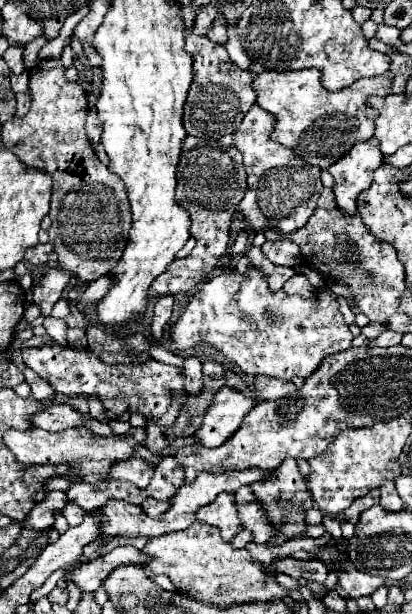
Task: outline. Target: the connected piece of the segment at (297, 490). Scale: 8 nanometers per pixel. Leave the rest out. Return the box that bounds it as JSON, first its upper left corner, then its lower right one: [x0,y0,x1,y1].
[251,459,313,537]

